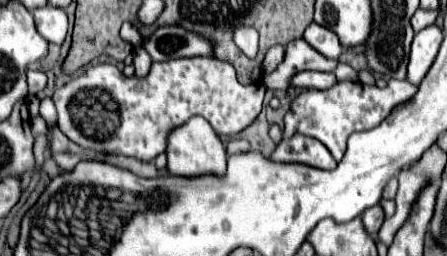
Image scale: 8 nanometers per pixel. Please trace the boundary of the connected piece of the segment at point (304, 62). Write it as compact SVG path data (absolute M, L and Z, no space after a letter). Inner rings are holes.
M294 39L286 45L284 61L278 65L278 69L264 77L264 83L268 89L288 89L288 79L300 71L312 69L312 71L334 71L338 61L326 59L316 49L312 49L304 39Z

